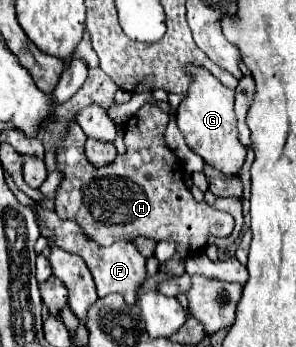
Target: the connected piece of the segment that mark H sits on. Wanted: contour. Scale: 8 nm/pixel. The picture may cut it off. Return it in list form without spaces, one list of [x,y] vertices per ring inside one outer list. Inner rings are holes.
[[[155,103],[143,105],[129,119],[125,131],[127,151],[123,155],[117,155],[115,161],[105,167],[95,167],[87,161],[87,155],[83,153],[87,135],[75,121],[71,121],[67,127],[67,135],[63,137],[63,143],[57,149],[57,169],[65,173],[65,179],[61,181],[55,195],[55,213],[61,219],[75,219],[83,229],[83,233],[97,245],[111,245],[115,241],[133,241],[139,235],[151,237],[155,241],[163,239],[177,241],[179,243],[177,257],[161,265],[161,271],[183,275],[185,257],[205,247],[209,235],[215,237],[231,235],[235,221],[225,211],[211,207],[205,199],[195,201],[191,191],[187,191],[183,183],[183,167],[163,141],[167,119],[169,115]],[[73,179],[79,179],[83,187],[75,189],[71,183]]]

